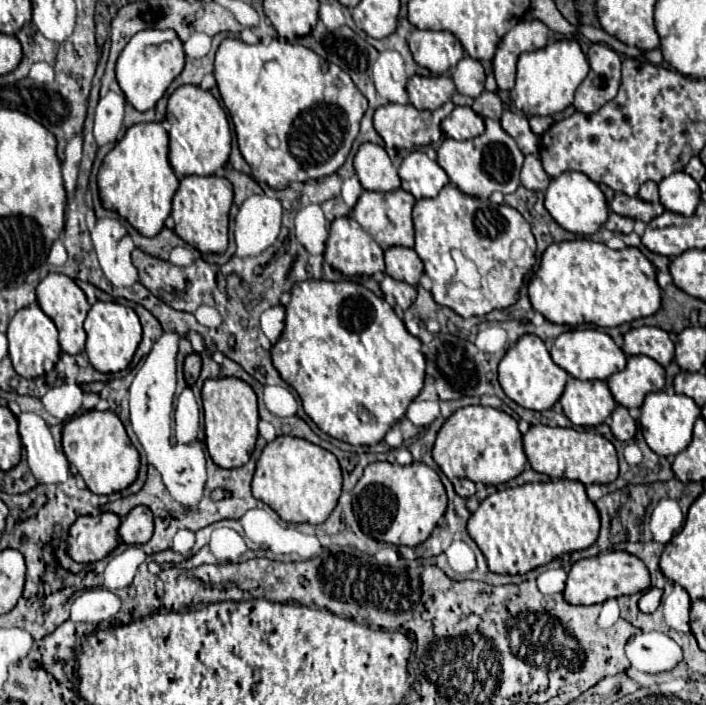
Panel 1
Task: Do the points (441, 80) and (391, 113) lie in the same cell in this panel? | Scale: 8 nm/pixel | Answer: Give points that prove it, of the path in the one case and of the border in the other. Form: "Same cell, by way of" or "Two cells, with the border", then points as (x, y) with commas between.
Two cells, with the border (408, 102), (419, 111), (436, 111), (437, 109), (440, 109), (444, 104), (447, 105)

